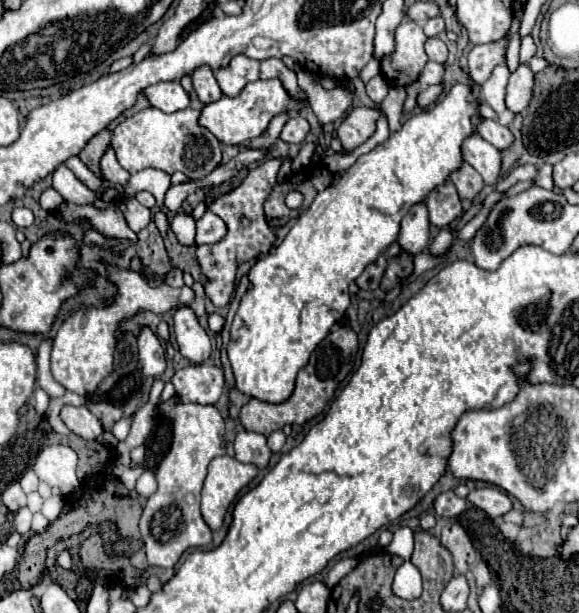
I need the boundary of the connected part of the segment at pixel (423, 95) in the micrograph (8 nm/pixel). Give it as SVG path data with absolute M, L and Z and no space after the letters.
M438 83L429 86L426 90L422 91L417 98L417 105L421 108L426 108L438 100L443 93L443 84Z

